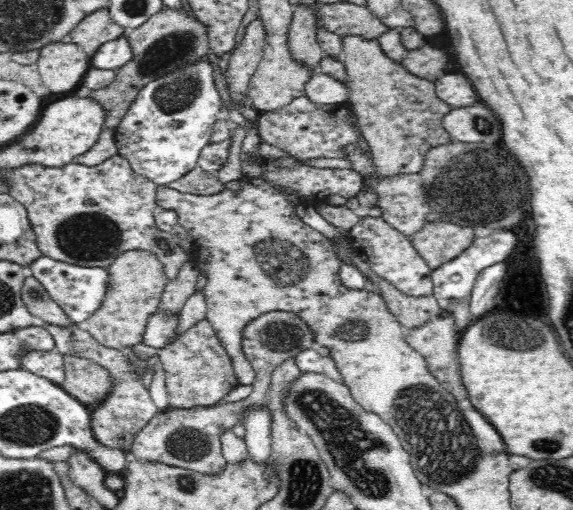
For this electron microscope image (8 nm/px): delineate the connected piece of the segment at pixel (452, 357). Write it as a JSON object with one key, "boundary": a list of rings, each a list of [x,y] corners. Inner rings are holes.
{"boundary":[[[444,314],[438,318],[434,318],[432,321],[428,321],[421,327],[407,331],[406,340],[408,344],[428,363],[428,371],[432,373],[432,376],[437,378],[437,381],[453,392],[453,395],[458,399],[459,407],[463,410],[470,410],[472,404],[470,404],[470,397],[466,387],[461,380],[461,369],[458,361],[458,345],[461,336],[461,332],[456,330],[454,317],[449,314]]]}

